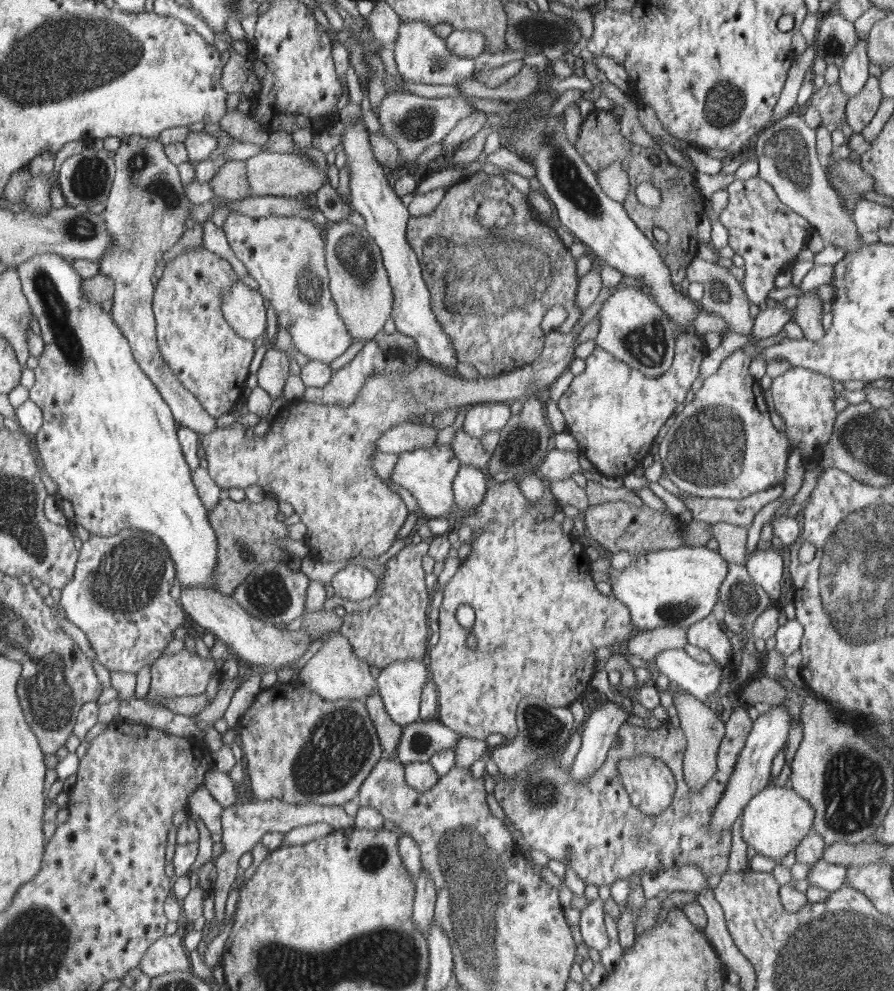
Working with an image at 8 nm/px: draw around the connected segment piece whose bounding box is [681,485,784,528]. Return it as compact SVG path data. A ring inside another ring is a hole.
M776 485L750 497L741 499L708 498L692 495L681 499L690 512L693 520L699 523L728 523L749 528L761 508L775 501L784 490L783 485Z

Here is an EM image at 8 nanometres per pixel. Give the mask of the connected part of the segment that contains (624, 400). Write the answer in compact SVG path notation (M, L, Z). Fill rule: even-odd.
M681 332L679 340L676 341L675 364L657 378L630 368L626 362L618 360L613 354L598 346L585 359L585 370L575 376L569 388L558 400L557 407L562 411L566 431L576 438L581 452L597 468L600 475L626 476L641 463L640 460L646 456L654 442L654 436L660 432L666 420L673 416L678 404L684 402L690 386L694 384L700 370L700 362L706 356L706 352L709 352L704 341L703 336L698 333Z

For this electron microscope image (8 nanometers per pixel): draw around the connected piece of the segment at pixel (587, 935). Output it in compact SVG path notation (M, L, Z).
M600 898L581 906L579 921L583 942L600 951L608 946L605 927L604 901Z

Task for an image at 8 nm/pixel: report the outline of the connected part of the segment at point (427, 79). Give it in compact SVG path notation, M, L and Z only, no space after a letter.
M399 19L401 27L393 49L397 69L403 80L414 84L456 85L474 76L474 60L452 54L445 39L434 34L427 22Z

